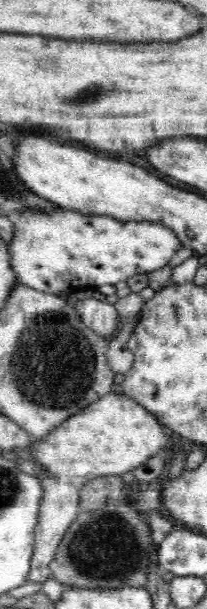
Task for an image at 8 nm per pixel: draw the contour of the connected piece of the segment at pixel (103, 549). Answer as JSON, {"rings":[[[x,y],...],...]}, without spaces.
{"rings":[[[132,504],[127,513],[97,508],[81,511],[69,526],[50,563],[52,577],[66,587],[85,589],[119,589],[123,586],[145,588],[147,567],[153,551],[148,522]]]}

